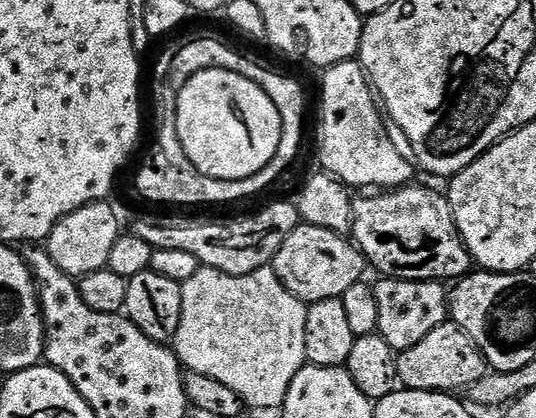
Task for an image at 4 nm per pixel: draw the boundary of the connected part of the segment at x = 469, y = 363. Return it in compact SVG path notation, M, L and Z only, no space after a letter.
M454 322L438 325L418 345L399 352L399 382L409 391L443 391L445 393L464 393L482 377L489 374L490 368L483 353L458 329Z

